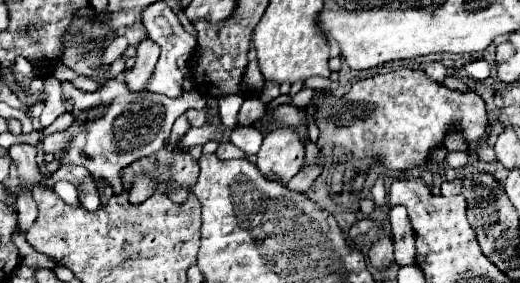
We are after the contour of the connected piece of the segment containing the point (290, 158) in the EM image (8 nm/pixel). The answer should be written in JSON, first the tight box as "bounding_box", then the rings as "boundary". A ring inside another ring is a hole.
{"bounding_box":[258,127,304,183],"boundary":[[[278,127],[278,131],[270,131],[264,135],[264,141],[262,141],[262,147],[258,151],[258,169],[268,175],[268,173],[274,173],[278,175],[284,183],[288,183],[298,171],[300,167],[304,165],[304,143],[300,139],[300,135],[296,133],[294,127]]]}

